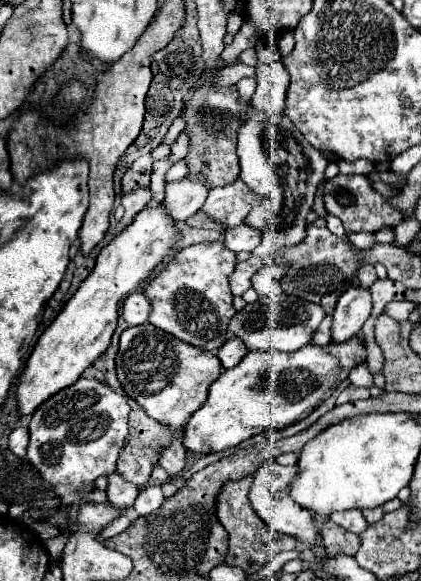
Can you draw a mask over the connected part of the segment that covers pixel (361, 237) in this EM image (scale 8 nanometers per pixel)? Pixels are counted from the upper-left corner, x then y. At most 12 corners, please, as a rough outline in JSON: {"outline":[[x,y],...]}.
{"outline":[[347,233],[359,249],[377,245],[373,233]]}

